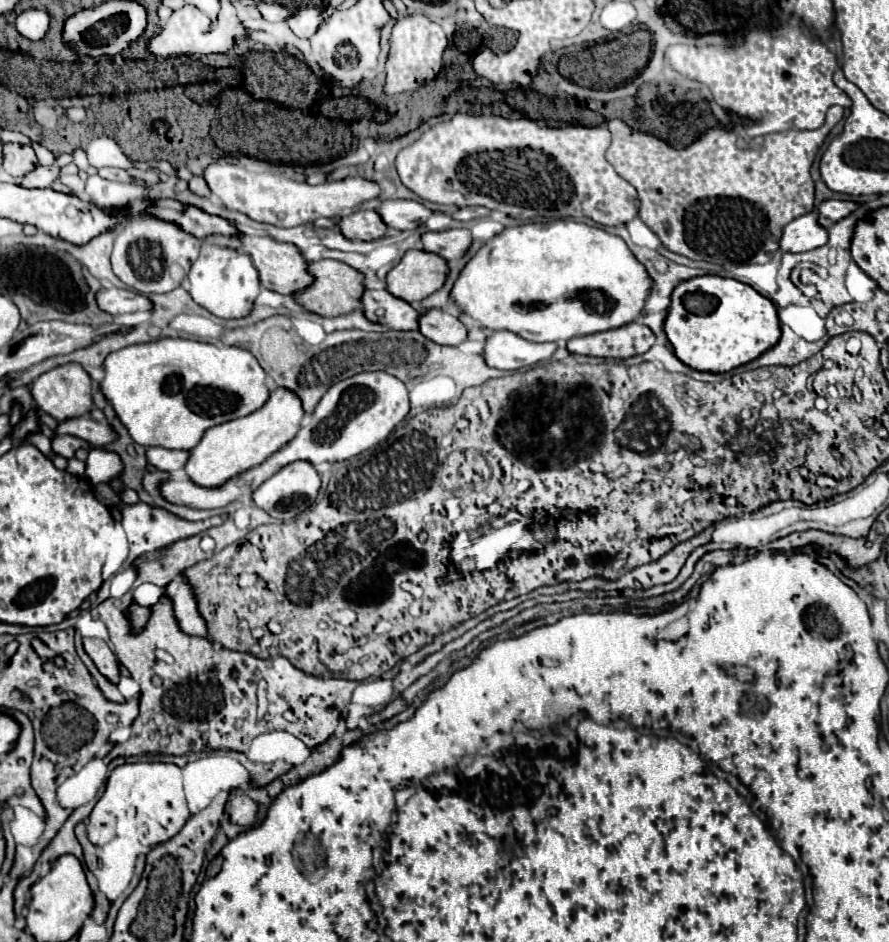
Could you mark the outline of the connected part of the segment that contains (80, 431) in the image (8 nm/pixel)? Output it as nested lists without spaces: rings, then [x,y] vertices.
[[[89,415],[77,417],[77,419],[67,419],[67,421],[59,423],[57,435],[63,435],[63,433],[81,437],[81,439],[89,441],[91,445],[107,445],[107,443],[113,443],[117,439],[117,433],[113,431],[111,425],[97,423]]]

